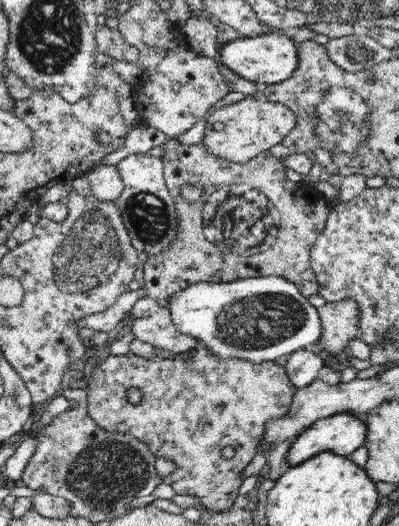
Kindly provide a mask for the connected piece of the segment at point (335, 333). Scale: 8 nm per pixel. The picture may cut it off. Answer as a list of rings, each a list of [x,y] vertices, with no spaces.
[[[354,300],[326,302],[317,309],[322,324],[322,333],[315,346],[315,352],[326,355],[340,355],[349,347],[350,341],[358,338],[358,304]]]

